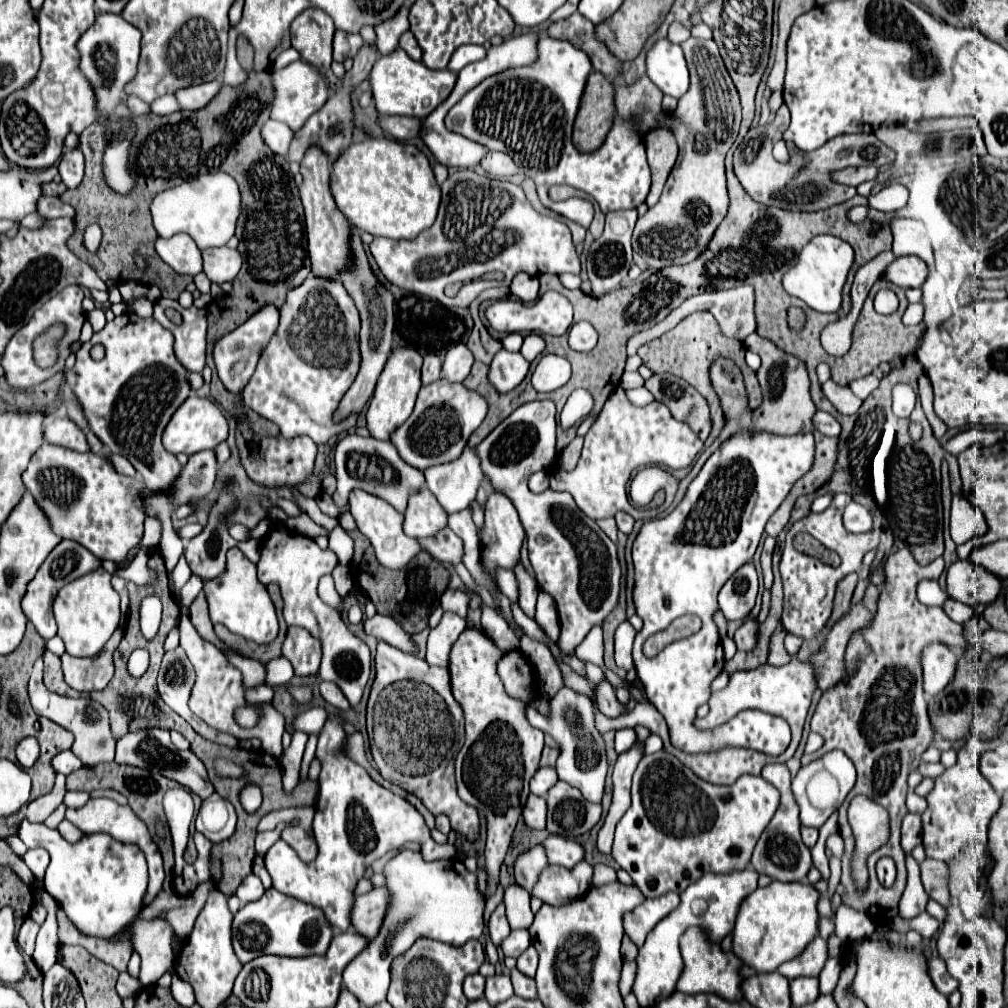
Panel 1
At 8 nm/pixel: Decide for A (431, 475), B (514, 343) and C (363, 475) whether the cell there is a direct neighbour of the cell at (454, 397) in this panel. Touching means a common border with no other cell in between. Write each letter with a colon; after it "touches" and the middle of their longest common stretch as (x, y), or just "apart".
A: touches (446, 462)
B: apart
C: touches (402, 458)

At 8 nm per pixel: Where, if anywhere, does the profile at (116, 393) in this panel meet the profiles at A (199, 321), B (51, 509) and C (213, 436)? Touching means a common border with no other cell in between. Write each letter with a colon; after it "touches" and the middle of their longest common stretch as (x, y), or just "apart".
A: touches (173, 343)
B: touches (141, 481)
C: touches (166, 427)

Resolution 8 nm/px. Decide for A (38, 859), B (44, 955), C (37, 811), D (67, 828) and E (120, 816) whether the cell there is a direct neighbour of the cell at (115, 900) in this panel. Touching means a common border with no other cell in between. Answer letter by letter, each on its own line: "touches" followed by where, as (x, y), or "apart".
A: touches (41, 847)
B: touches (52, 896)
C: touches (33, 822)
D: touches (66, 839)
E: touches (133, 845)

